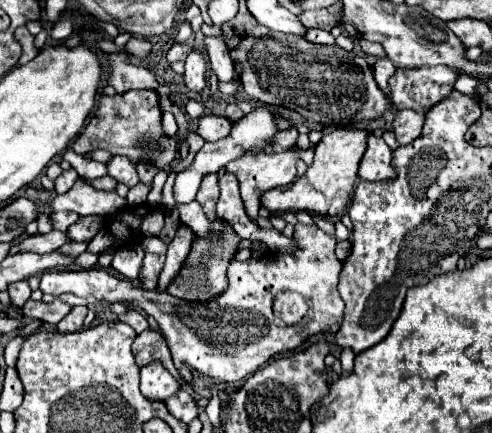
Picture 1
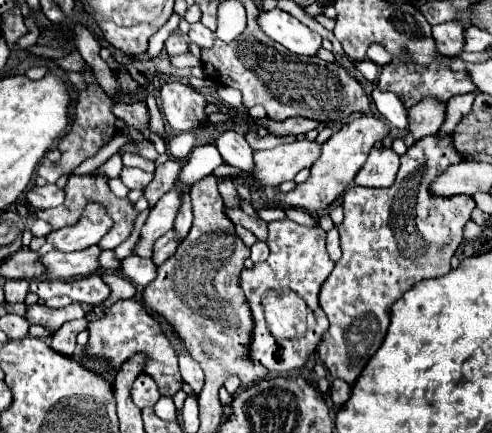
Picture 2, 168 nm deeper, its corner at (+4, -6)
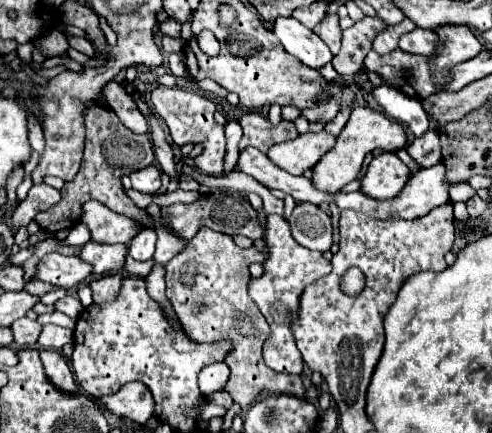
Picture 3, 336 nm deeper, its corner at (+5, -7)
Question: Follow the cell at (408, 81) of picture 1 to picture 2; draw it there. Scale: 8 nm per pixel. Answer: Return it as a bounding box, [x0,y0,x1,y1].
[378,60,476,108]

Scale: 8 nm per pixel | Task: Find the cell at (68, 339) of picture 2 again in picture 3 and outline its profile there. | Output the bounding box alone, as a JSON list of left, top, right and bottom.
[41,351,77,393]

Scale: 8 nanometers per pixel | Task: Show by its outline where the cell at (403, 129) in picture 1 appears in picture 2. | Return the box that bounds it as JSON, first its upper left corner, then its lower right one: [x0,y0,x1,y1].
[408,98,446,140]

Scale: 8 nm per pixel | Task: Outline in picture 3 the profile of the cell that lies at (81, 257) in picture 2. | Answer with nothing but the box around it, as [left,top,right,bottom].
[79,241,127,275]

